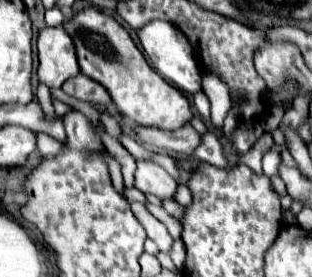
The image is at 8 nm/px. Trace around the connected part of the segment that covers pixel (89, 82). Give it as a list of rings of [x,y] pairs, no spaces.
[[[79,73],[77,77],[71,77],[69,81],[65,81],[65,85],[61,89],[69,97],[75,97],[75,99],[91,103],[91,105],[101,105],[101,107],[111,105],[111,97],[105,93],[105,89],[101,85],[97,85],[97,81],[85,77],[83,73]]]

